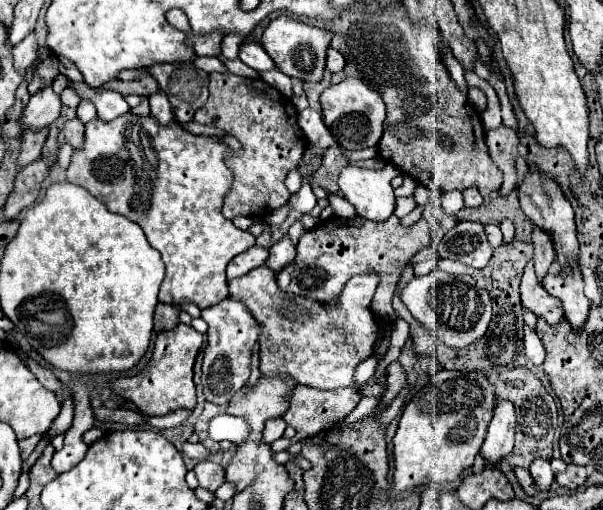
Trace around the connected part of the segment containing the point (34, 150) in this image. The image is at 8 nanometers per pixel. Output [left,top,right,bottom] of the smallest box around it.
[20,130,48,168]

